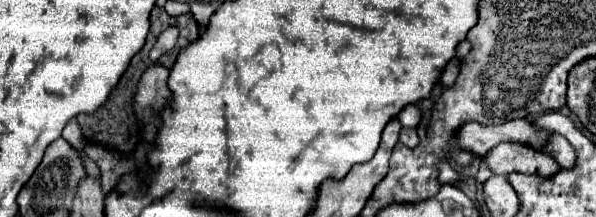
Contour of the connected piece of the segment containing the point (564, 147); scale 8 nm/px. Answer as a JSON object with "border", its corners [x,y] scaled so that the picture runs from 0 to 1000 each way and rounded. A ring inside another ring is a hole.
{"border":[[[926,613],[909,700],[928,724],[941,774],[963,765],[966,705],[951,641],[936,613]]]}

